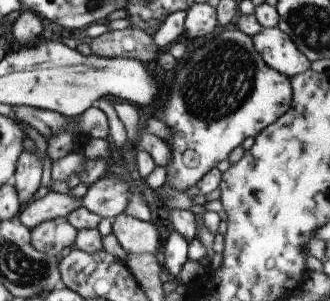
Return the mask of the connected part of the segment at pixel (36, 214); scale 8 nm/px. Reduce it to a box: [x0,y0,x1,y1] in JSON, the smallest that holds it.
[17,190,81,230]

